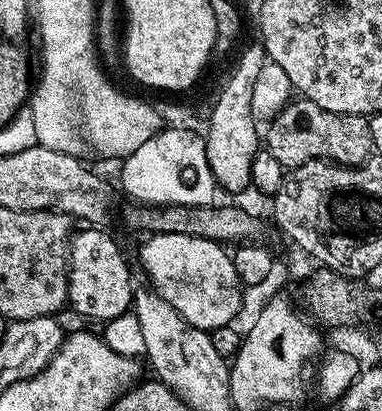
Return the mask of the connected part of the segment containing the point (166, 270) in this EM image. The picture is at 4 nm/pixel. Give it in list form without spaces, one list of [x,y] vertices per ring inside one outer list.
[[[151,233],[147,238],[150,239],[142,246],[142,270],[146,273],[145,281],[151,290],[155,290],[168,304],[172,304],[172,308],[176,308],[176,312],[180,312],[180,316],[184,316],[188,324],[201,330],[209,332],[235,321],[233,318],[242,310],[244,287],[236,276],[233,257],[225,245],[191,234]]]

